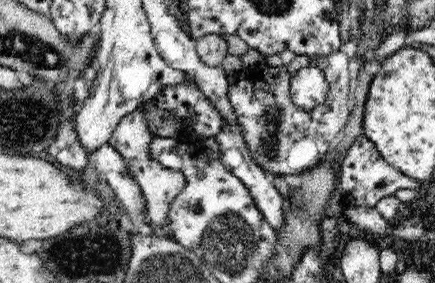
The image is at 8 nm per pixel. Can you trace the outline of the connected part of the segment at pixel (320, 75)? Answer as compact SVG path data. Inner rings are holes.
M315 62L297 70L291 78L290 94L292 101L305 111L311 111L314 107L325 103L328 91L327 78Z

